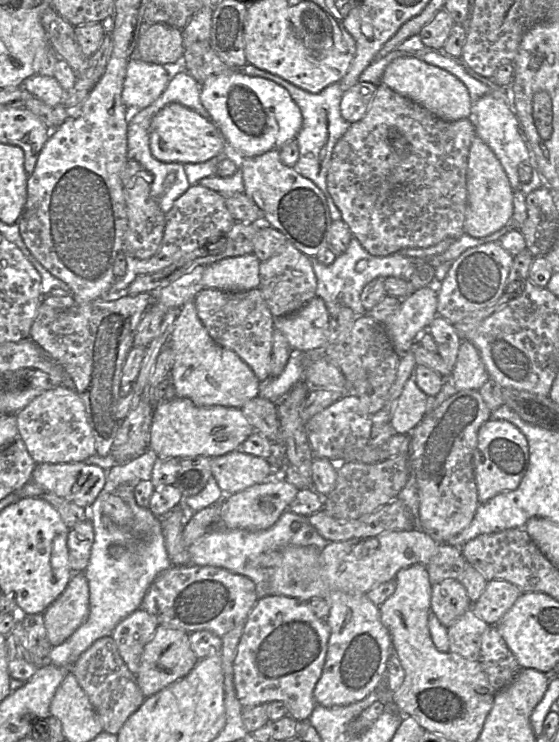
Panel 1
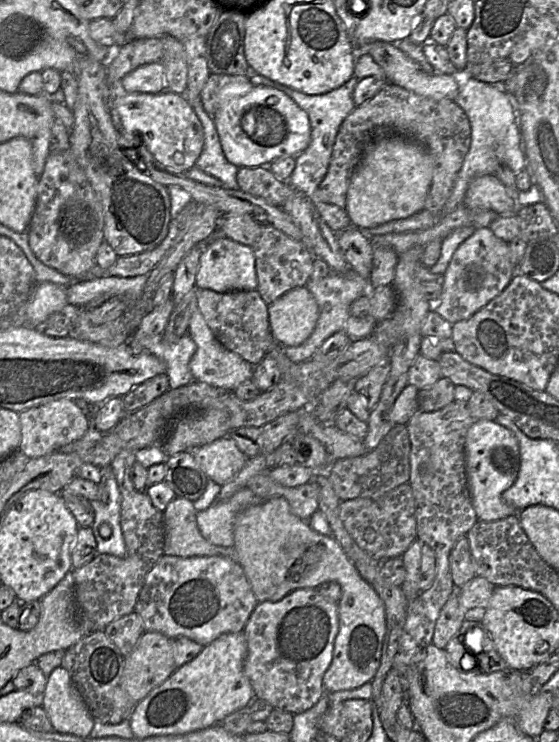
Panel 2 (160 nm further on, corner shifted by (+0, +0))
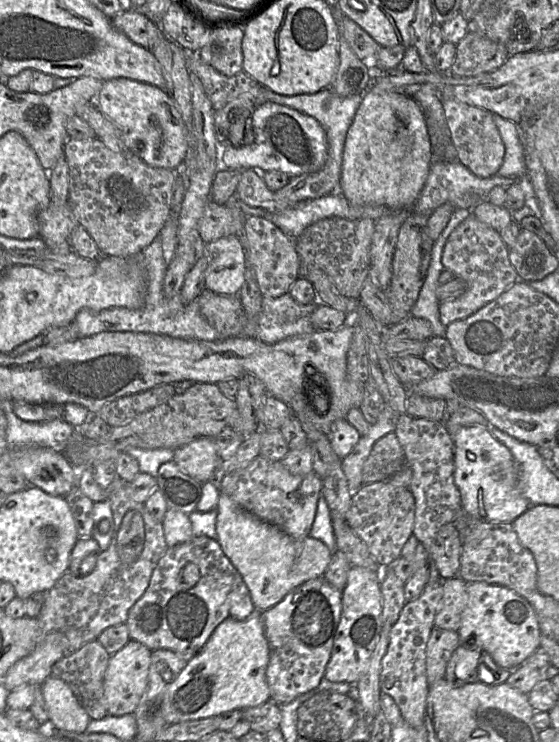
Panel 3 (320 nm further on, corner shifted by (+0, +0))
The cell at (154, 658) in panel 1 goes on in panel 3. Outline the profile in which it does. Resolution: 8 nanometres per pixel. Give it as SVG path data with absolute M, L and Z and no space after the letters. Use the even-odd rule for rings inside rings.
M130 640L110 657L103 679L105 707L109 716L133 713L148 685L152 651L136 640Z

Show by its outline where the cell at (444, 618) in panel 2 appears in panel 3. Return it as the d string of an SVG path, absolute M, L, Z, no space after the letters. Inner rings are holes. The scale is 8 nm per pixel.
M433 626L426 647L426 676L429 686L445 678L446 666L460 645L457 631Z

